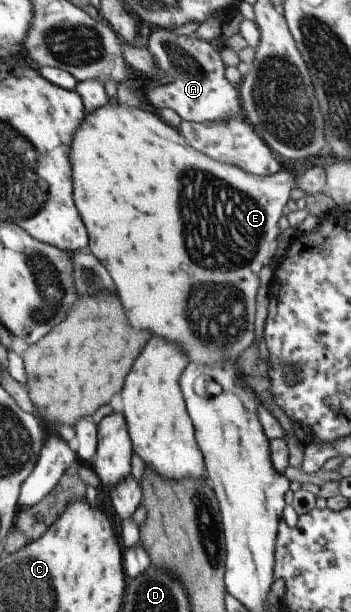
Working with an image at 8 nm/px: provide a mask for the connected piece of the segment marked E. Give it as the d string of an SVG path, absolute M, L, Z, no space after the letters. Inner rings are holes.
M119 103L101 105L95 111L85 112L83 121L79 123L79 129L75 131L71 145L69 145L69 163L71 163L71 185L73 188L72 198L76 210L79 212L79 219L87 229L89 238L88 247L91 255L95 255L107 273L111 275L117 297L123 305L123 313L131 327L149 331L157 337L163 337L167 341L179 343L183 351L187 353L191 363L225 363L235 361L249 345L253 342L253 319L255 318L255 293L259 287L259 269L266 265L269 257L273 254L279 229L277 221L282 215L287 199L295 187L295 173L287 170L279 170L270 176L256 176L244 172L238 167L231 167L226 163L219 163L209 159L207 155L195 151L189 147L185 138L169 124L164 122L156 111L148 106L126 106Z

